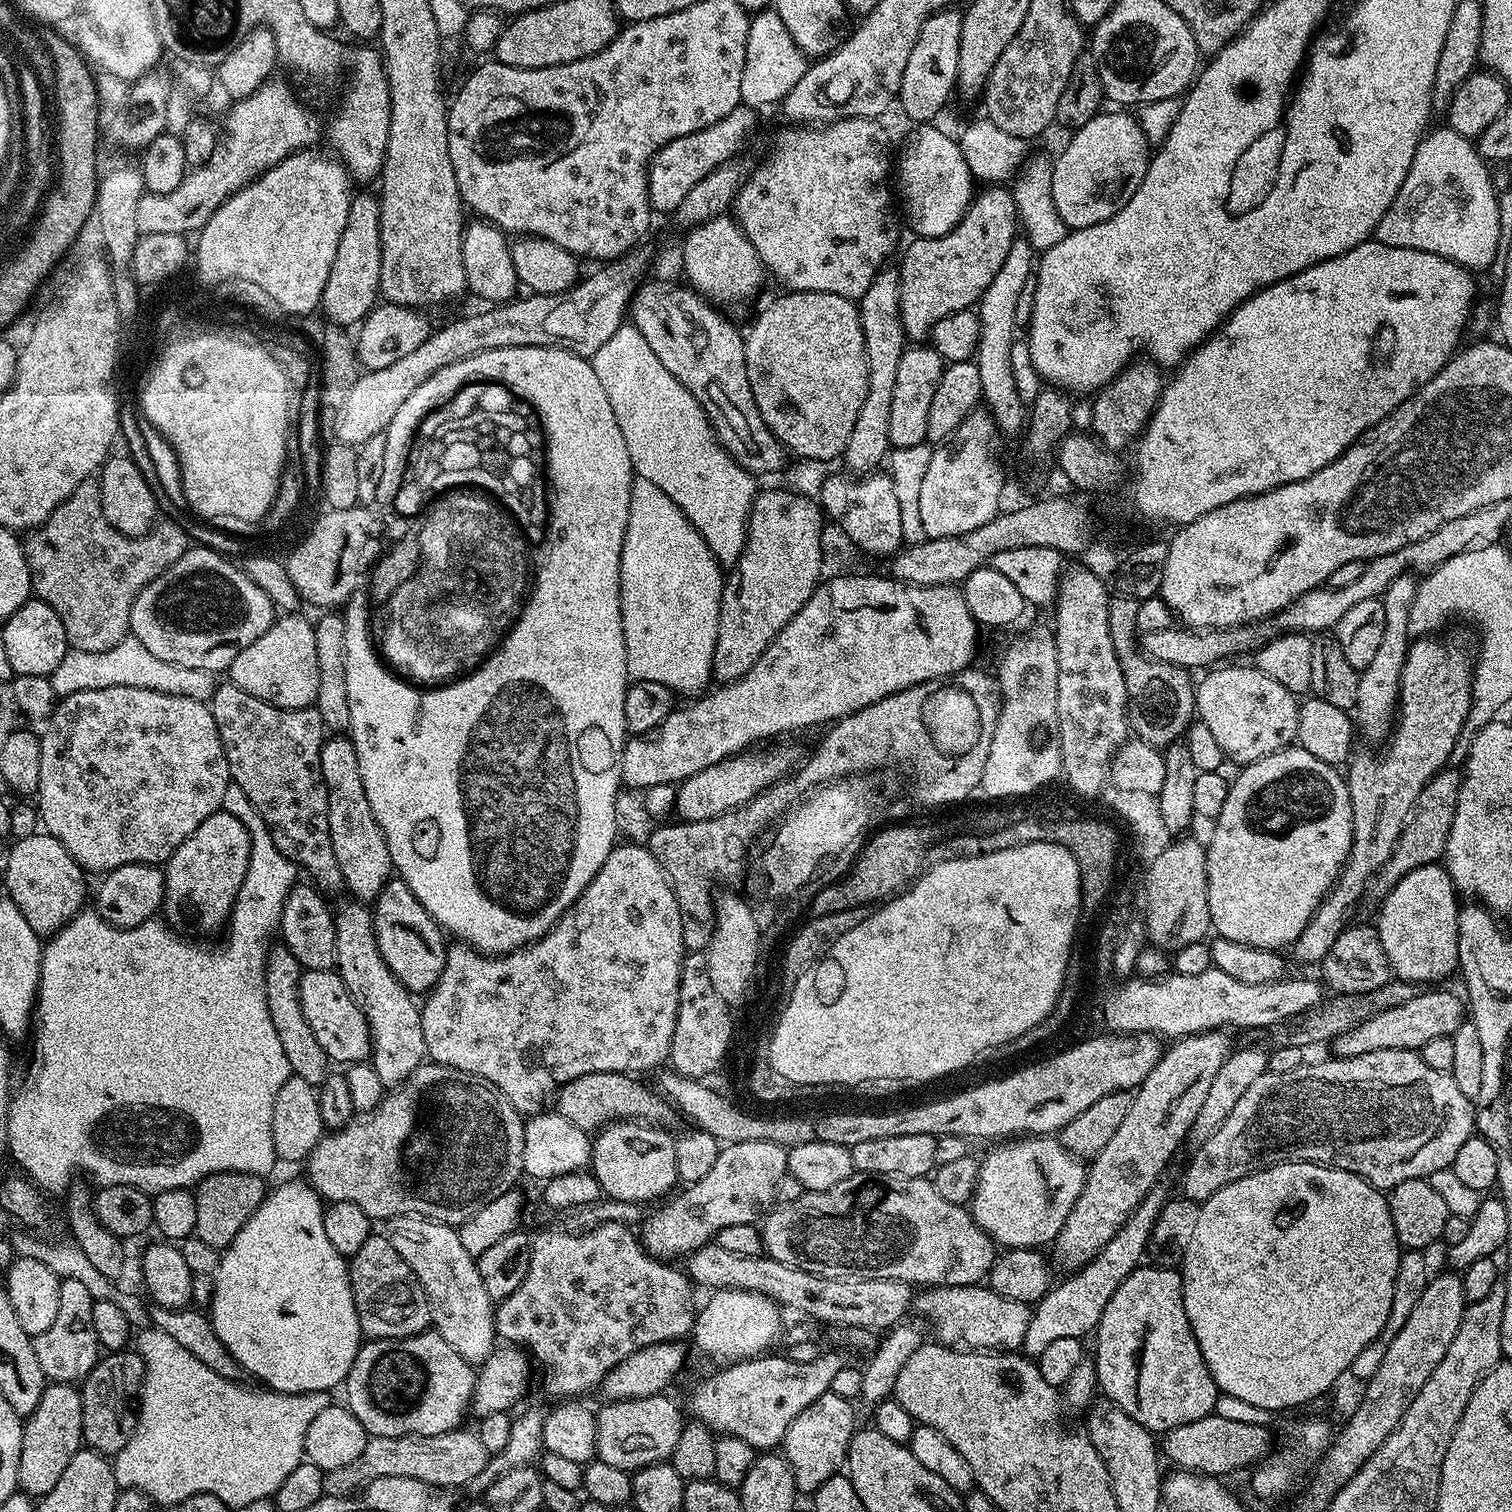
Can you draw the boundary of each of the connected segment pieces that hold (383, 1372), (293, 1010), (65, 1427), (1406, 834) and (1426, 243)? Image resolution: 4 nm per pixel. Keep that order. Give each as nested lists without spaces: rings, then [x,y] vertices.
[[[435,1330],[420,1332],[417,1336],[408,1336],[405,1340],[373,1340],[361,1343],[358,1354],[354,1358],[354,1366],[350,1366],[348,1378],[346,1381],[346,1389],[348,1388],[348,1400],[346,1406],[354,1414],[354,1418],[358,1418],[358,1422],[362,1422],[362,1426],[368,1431],[369,1437],[381,1436],[382,1438],[398,1438],[399,1436],[433,1436],[434,1434],[446,1434],[447,1432],[457,1431],[461,1427],[460,1424],[470,1412],[472,1402],[472,1391],[476,1385],[476,1372],[473,1365],[466,1362],[466,1358],[462,1358],[462,1354],[458,1354],[454,1350],[454,1346],[450,1346],[450,1342],[446,1342],[446,1338],[442,1338]]]
[[[283,946],[273,947],[268,953],[266,970],[266,1006],[270,1006],[270,1022],[274,1022],[274,1031],[282,1041],[282,1050],[286,1053],[286,1062],[290,1062],[292,1075],[302,1078],[313,1086],[324,1083],[325,1076],[330,1072],[330,1061],[326,1050],[314,1038],[314,1030],[306,1020],[299,1000],[299,982],[302,969],[300,963],[290,954],[290,950]]]
[[[49,1383],[45,1387],[42,1398],[38,1398],[38,1406],[23,1421],[22,1450],[18,1462],[19,1491],[27,1492],[33,1498],[45,1496],[58,1478],[66,1470],[70,1458],[80,1451],[84,1435],[82,1434],[82,1398],[76,1384]]]
[[[1445,766],[1435,772],[1422,786],[1418,798],[1412,807],[1412,815],[1404,823],[1402,834],[1390,854],[1390,858],[1374,877],[1377,897],[1387,896],[1389,890],[1398,883],[1410,870],[1418,870],[1418,866],[1437,863],[1446,850],[1446,842],[1450,838],[1450,826],[1454,826],[1454,810],[1458,810],[1458,794],[1462,772],[1459,767]]]
[[[1441,126],[1437,132],[1429,131],[1420,141],[1414,162],[1410,162],[1402,190],[1398,190],[1390,210],[1386,210],[1382,222],[1378,222],[1375,239],[1381,240],[1386,246],[1426,250],[1447,260],[1455,260],[1469,270],[1488,268],[1495,260],[1497,263],[1501,251],[1500,200],[1496,197],[1498,188],[1493,173],[1488,173],[1487,167],[1489,165],[1481,156],[1479,147],[1469,137],[1458,134],[1447,126]]]

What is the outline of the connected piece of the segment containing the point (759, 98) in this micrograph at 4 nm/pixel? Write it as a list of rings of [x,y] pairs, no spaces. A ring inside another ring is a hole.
[[[761,10],[748,21],[750,34],[746,36],[746,66],[742,66],[741,105],[763,110],[767,104],[779,105],[794,90],[795,84],[808,69],[804,52],[786,30],[786,22],[775,10]]]

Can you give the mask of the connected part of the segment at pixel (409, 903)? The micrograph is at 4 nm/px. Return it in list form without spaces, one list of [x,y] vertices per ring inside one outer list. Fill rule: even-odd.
[[[402,879],[389,880],[374,901],[371,913],[378,954],[382,954],[382,962],[390,966],[394,978],[398,978],[398,982],[402,982],[402,986],[406,986],[406,990],[413,994],[431,992],[442,974],[442,966],[446,964],[448,948],[444,944],[445,933],[428,913],[426,906],[414,898],[414,890],[410,890],[410,886],[406,886]]]

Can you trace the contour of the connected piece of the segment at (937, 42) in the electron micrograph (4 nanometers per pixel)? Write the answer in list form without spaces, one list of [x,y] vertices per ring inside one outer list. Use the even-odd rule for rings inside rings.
[[[955,7],[935,12],[918,30],[918,42],[910,50],[906,71],[902,74],[902,86],[898,97],[898,108],[905,112],[912,122],[932,122],[948,104],[956,92],[958,76],[958,46],[962,42],[963,15]]]

